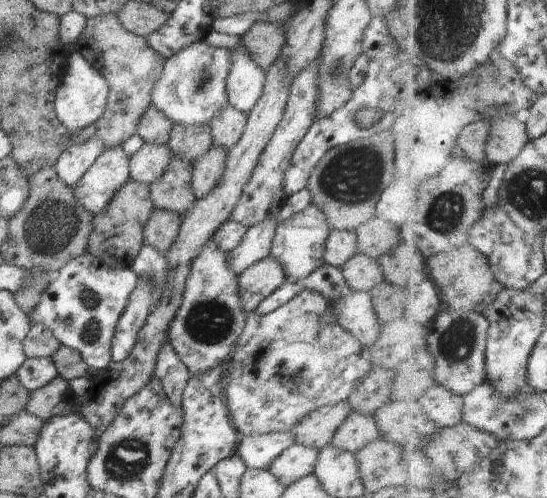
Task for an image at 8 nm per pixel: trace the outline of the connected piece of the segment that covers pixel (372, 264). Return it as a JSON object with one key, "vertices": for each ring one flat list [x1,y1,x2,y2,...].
{"vertices":[[360,252,350,257,350,259,340,267,340,271,346,283,348,283,350,289,353,291,369,292,385,279,377,260]]}

